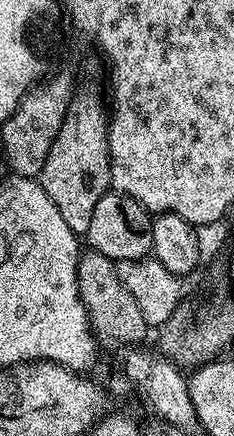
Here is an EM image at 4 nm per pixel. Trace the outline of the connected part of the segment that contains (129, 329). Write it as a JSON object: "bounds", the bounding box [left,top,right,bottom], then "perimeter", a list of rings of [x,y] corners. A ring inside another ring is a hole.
{"bounds":[76,247,150,347],"perimeter":[[[88,247],[81,252],[76,274],[78,275],[80,298],[84,304],[84,309],[88,312],[88,321],[92,324],[92,332],[97,342],[104,344],[105,341],[108,345],[128,345],[124,347],[139,346],[140,340],[147,333],[150,333],[150,327],[142,315],[142,307],[138,307],[138,303],[134,303],[134,295],[130,295],[130,291],[126,291],[120,278],[121,270],[118,268],[117,262],[112,261],[106,255],[102,255],[102,251],[94,251]]]}

